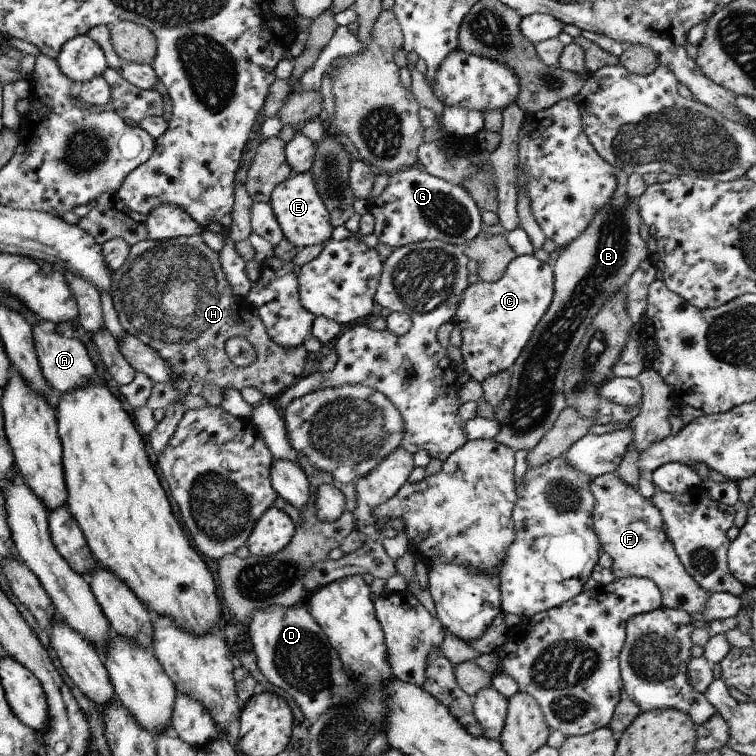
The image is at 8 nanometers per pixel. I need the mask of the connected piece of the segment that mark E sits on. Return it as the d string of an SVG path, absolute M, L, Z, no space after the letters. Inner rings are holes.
M308 171L293 174L283 180L272 191L270 202L276 222L282 229L284 238L288 239L298 250L314 245L322 245L331 239L333 226L328 209L318 194L313 174Z

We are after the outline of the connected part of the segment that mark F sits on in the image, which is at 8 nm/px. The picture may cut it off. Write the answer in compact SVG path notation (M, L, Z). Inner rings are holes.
M613 473L594 477L590 490L595 496L593 527L601 542L601 552L612 557L610 569L615 578L644 577L653 580L660 589L664 607L682 609L690 614L703 613L710 593L706 592L682 566L666 536L660 511L640 495L637 489L616 479Z

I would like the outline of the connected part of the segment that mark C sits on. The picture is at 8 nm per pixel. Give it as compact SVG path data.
M517 255L507 266L504 276L493 283L479 280L463 292L463 299L457 308L455 323L460 326L462 342L459 347L463 355L463 364L469 376L481 383L489 376L510 371L511 366L522 351L546 309L550 306L554 294L553 268L547 262L532 255Z

